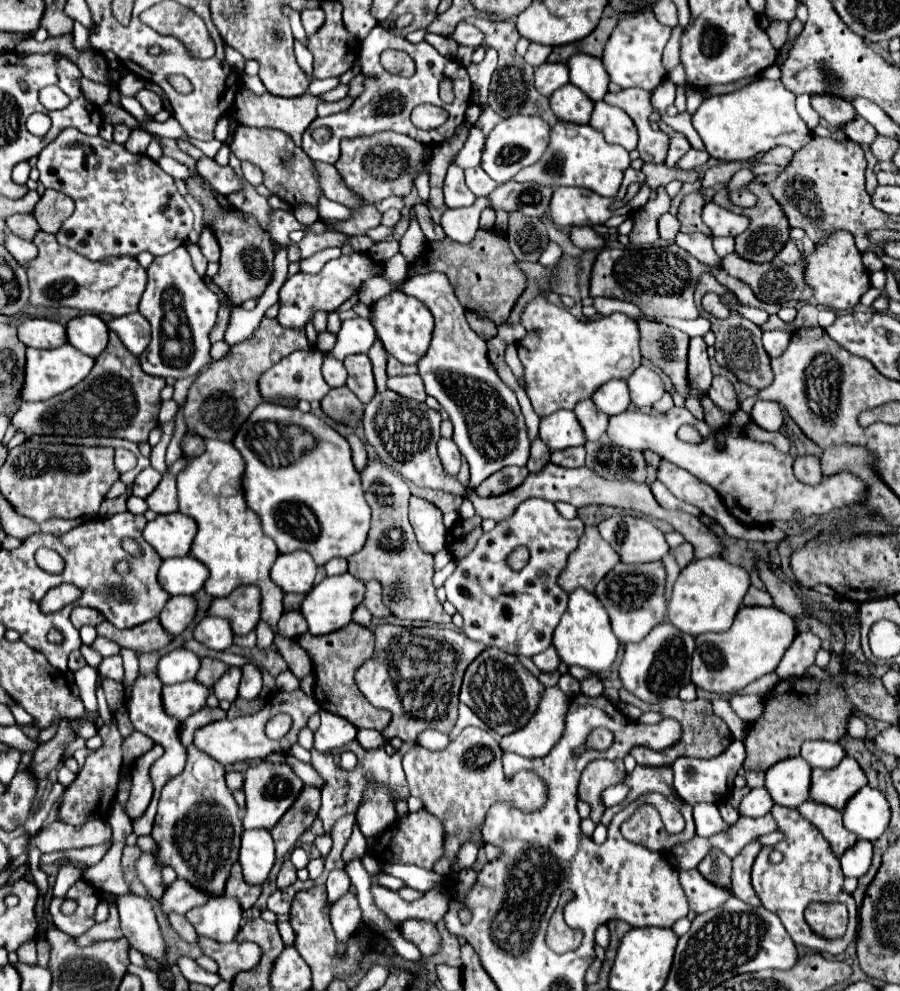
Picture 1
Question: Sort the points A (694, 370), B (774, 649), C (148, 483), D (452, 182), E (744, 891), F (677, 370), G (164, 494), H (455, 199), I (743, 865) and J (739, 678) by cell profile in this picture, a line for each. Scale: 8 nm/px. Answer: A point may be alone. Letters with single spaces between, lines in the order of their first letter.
A
B J
C
D H
E I
F
G

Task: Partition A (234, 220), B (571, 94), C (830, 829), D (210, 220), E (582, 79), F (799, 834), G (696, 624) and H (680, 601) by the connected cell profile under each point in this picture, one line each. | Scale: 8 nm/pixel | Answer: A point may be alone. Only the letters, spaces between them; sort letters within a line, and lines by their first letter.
A D
B
C
E
F
G H

